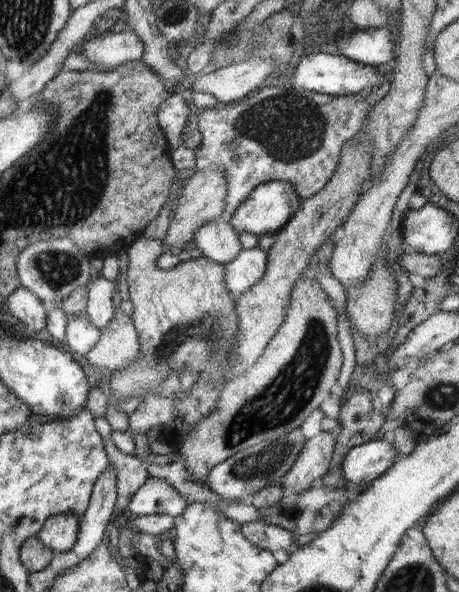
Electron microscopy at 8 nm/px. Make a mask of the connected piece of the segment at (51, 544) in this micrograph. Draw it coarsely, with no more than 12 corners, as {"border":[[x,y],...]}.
{"border":[[50,517],[37,534],[53,552],[78,539],[80,517]]}

